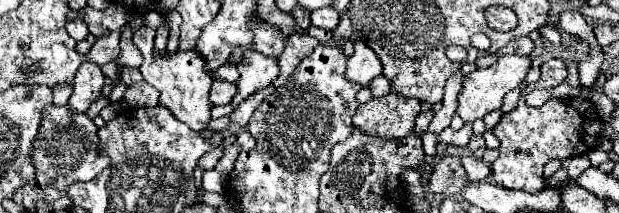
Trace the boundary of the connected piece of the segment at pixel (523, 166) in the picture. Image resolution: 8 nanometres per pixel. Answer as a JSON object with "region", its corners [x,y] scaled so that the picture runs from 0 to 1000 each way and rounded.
{"region":[[[885,282],[876,300],[872,376],[853,394],[840,432],[837,498],[811,535],[805,592],[795,610],[808,657],[808,732],[795,765],[798,854],[811,883],[840,883],[853,901],[866,901],[876,883],[876,789],[885,751],[918,751],[937,723],[950,723],[966,695],[973,657],[973,563],[963,535],[963,507],[947,460],[918,460],[918,469],[885,469],[872,507],[859,507],[850,488],[850,441],[863,413],[895,413],[914,376],[911,282]]]}

